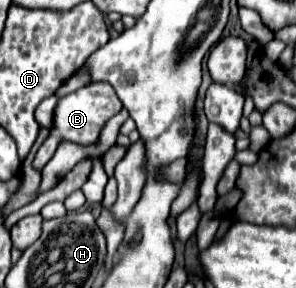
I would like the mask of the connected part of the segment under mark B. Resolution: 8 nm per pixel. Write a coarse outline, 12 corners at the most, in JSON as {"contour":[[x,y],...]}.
{"contour":[[87,84],[59,100],[33,166],[61,142],[91,146],[121,110],[113,86]]}

